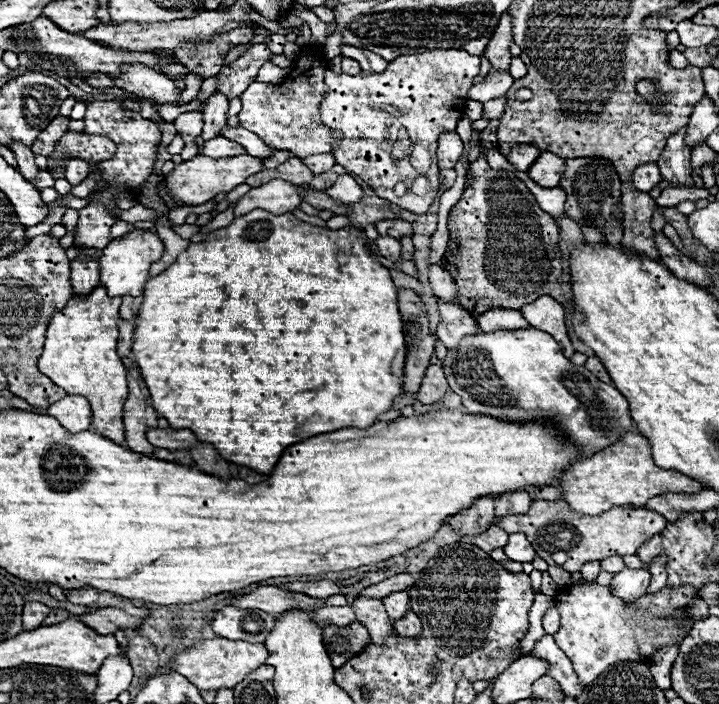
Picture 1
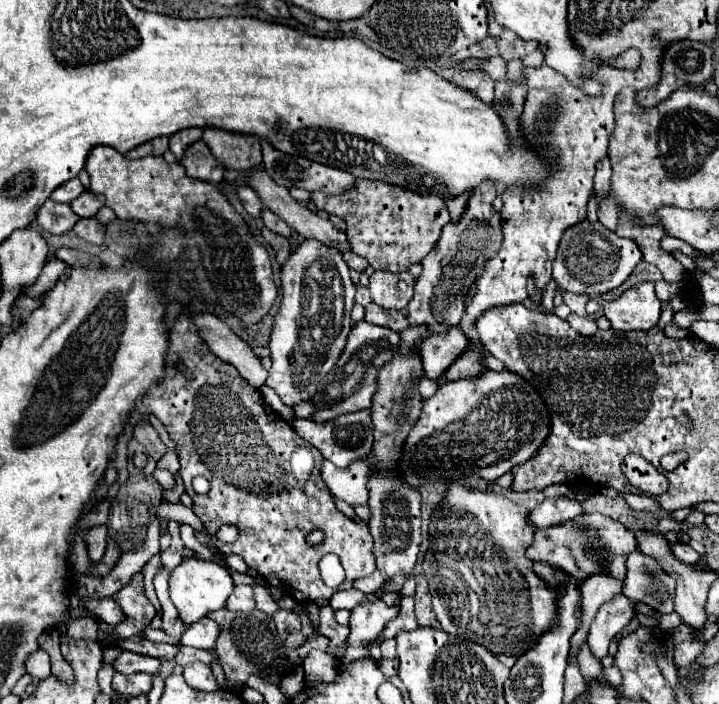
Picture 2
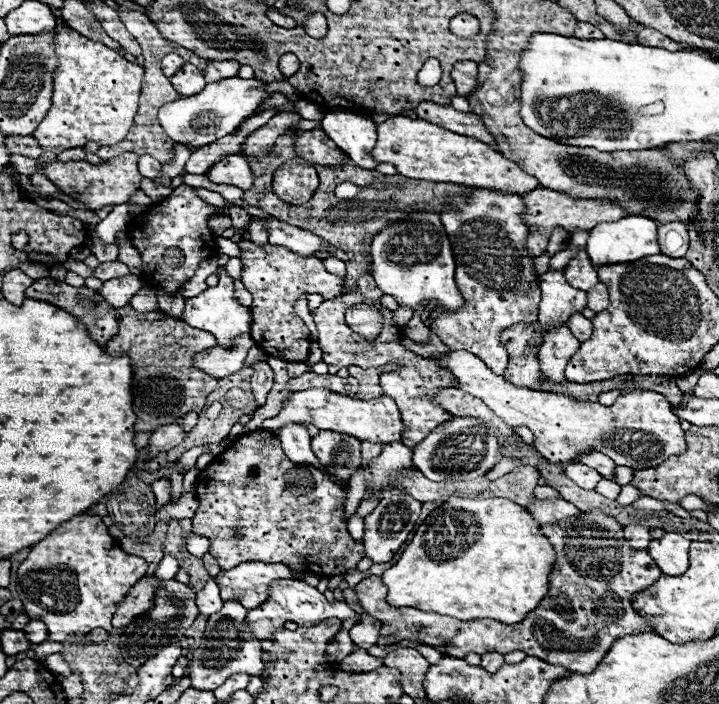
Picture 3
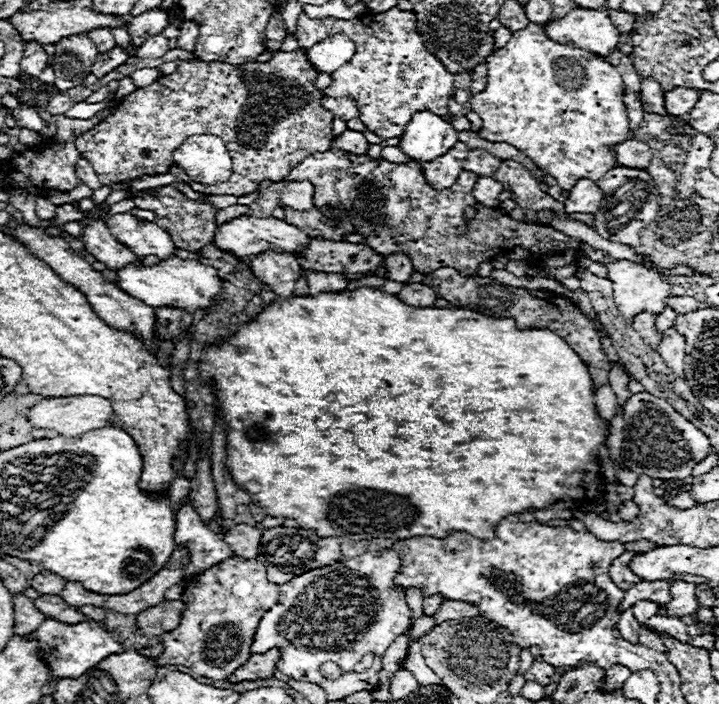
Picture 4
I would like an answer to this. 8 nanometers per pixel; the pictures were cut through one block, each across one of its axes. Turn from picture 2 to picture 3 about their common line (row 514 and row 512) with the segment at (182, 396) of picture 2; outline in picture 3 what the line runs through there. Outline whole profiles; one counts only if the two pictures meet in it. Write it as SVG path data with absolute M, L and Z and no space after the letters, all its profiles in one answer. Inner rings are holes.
M248 432L230 446L234 446L232 458L218 458L200 472L196 482L196 498L200 508L192 518L192 530L210 540L210 552L218 558L222 570L230 570L232 566L248 560L282 562L290 570L316 572L320 576L346 574L348 570L356 568L358 560L366 554L362 542L356 542L348 532L344 518L346 490L340 484L330 480L316 466L288 460L274 432Z

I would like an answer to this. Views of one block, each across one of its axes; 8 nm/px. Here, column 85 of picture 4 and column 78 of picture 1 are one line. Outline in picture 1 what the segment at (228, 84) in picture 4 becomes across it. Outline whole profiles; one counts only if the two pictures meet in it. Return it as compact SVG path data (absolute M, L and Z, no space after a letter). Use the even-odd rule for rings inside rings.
M68 132L58 140L58 146L54 154L48 158L48 172L52 172L54 178L64 176L64 166L70 158L80 158L86 162L102 162L110 160L114 156L114 142L102 136L90 136L84 132ZM58 160L64 160L58 164Z

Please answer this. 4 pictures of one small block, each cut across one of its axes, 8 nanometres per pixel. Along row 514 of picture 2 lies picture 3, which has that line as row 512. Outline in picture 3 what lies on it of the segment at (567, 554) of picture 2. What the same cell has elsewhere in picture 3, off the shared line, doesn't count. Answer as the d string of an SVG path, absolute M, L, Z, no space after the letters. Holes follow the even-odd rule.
M590 510L590 512L580 512L572 520L544 524L542 534L550 540L550 544L556 550L556 564L554 564L554 570L550 574L550 590L548 590L546 598L540 602L540 606L536 610L532 610L520 624L508 626L508 624L502 624L502 622L490 618L462 622L462 620L434 614L434 612L394 610L394 606L390 606L386 602L388 590L382 584L380 576L364 578L356 586L360 604L364 606L364 612L374 614L378 620L382 620L380 636L384 636L384 638L394 636L396 644L402 640L410 640L410 642L432 646L438 652L454 656L454 658L464 658L468 652L486 654L486 652L496 650L500 654L508 654L514 650L522 650L528 656L538 656L544 662L554 662L558 666L564 666L564 668L568 668L572 672L580 672L580 674L592 672L594 666L600 664L600 660L606 656L606 652L610 650L614 640L628 636L628 634L652 632L652 628L646 624L646 620L632 610L630 600L636 592L654 584L654 580L658 580L658 576L662 576L662 572L658 570L658 566L654 566L654 560L648 556L646 550L632 550L630 548L630 544L624 538L624 526L620 522L616 522L612 516L608 516L600 510Z

